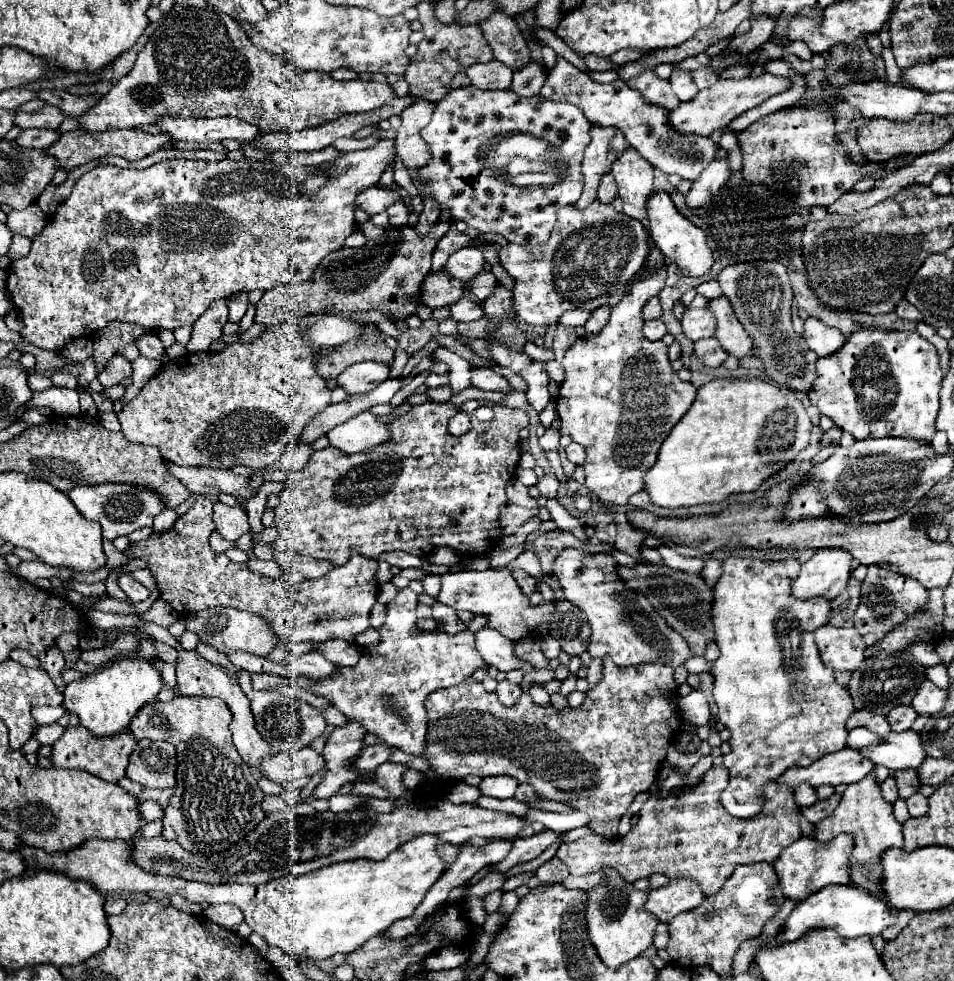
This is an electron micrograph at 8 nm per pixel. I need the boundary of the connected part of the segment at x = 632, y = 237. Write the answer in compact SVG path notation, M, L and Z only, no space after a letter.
M598 198L584 210L576 208L576 204L568 204L558 210L558 220L548 242L536 246L500 246L502 268L514 278L512 312L508 314L508 318L524 320L526 324L534 326L550 326L558 324L558 318L564 312L594 310L598 306L604 306L608 304L610 296L614 296L636 272L644 268L650 250L652 238L644 224L640 220L628 218L622 212L616 212L612 204L604 204Z

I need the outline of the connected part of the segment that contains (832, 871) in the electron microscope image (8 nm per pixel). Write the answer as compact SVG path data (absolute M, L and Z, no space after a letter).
M840 834L832 842L826 842L826 844L820 844L812 838L800 838L792 846L788 846L780 854L780 858L774 862L774 870L778 874L784 896L804 900L828 884L848 884L852 846L854 846L854 838L850 834Z

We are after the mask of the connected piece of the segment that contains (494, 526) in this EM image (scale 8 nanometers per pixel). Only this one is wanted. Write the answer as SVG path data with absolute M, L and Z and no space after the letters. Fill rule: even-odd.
M468 400L460 406L454 406L450 402L446 404L436 404L436 402L426 402L426 404L420 404L420 406L412 406L408 414L400 416L396 422L392 422L388 428L390 428L390 442L384 442L368 452L362 452L362 454L344 454L340 452L338 448L324 448L320 452L312 452L308 464L298 470L298 472L292 472L288 476L288 480L284 482L284 488L278 492L280 494L280 504L276 506L276 520L274 520L274 526L280 534L280 538L284 538L290 546L290 550L298 552L298 554L306 554L306 556L312 556L312 558L324 558L324 560L330 560L334 566L342 566L348 562L350 554L352 552L358 552L366 558L374 558L382 552L390 552L390 550L404 550L408 554L414 554L414 556L420 556L420 558L426 558L430 554L430 550L438 548L438 546L448 546L452 550L456 550L458 554L462 556L470 556L470 554L484 554L488 550L492 550L496 546L496 542L500 542L500 528L498 528L498 512L504 504L508 504L508 498L506 498L506 484L514 478L514 472L518 468L518 462L520 462L520 448L518 448L518 442L520 442L520 430L522 428L528 428L530 426L530 420L528 420L528 414L524 414L524 410L518 410L518 408L510 408L510 406L502 406L502 404L490 404L490 408L494 410L494 418L490 422L480 422L474 418L474 410L480 408L480 406L486 406L486 402L482 400ZM458 412L464 412L470 416L470 430L462 436L452 436L448 432L448 422L450 418L454 418ZM450 520L456 520L456 524L450 524Z

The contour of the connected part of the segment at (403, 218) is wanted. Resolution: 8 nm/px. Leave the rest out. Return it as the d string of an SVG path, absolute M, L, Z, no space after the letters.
M402 202L392 204L388 208L388 216L390 216L392 226L404 226L408 222L408 208Z

